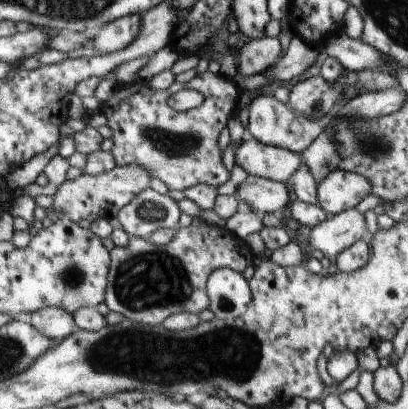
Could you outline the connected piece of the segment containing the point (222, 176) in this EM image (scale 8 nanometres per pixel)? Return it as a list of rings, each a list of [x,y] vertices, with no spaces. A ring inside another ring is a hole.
[[[207,70],[195,75],[187,82],[174,81],[163,91],[155,91],[149,87],[145,79],[135,79],[132,83],[116,87],[111,97],[106,101],[99,101],[97,112],[106,117],[107,126],[111,131],[112,148],[115,166],[125,166],[137,163],[151,177],[162,181],[170,190],[181,191],[198,184],[215,187],[229,180],[229,172],[222,163],[223,148],[218,145],[218,135],[225,128],[229,115],[234,115],[237,110],[239,88],[220,73],[209,73]],[[181,89],[194,89],[201,93],[203,101],[198,107],[186,111],[173,111],[167,106],[166,98]]]

